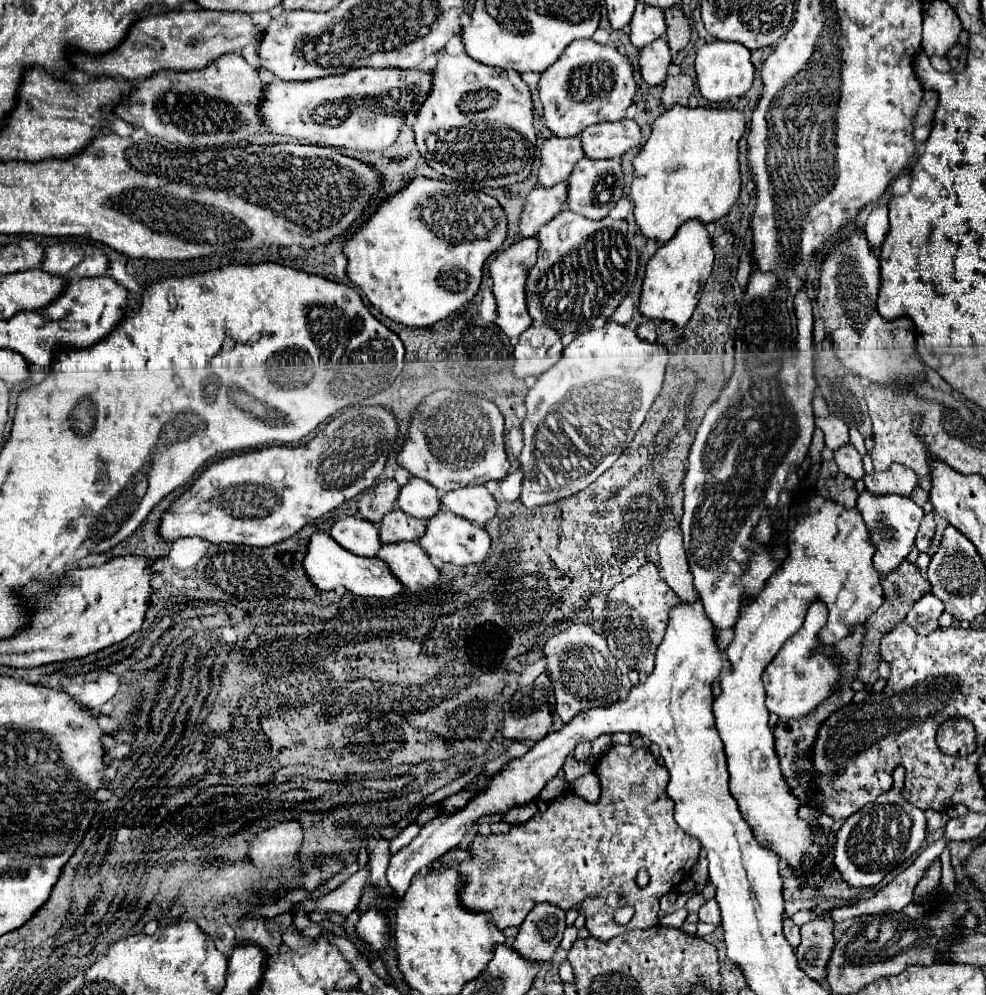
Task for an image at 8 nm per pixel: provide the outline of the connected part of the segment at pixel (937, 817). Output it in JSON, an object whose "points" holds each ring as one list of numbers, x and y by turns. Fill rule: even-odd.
{"points":[[927,809,927,811,925,811,925,817,927,817,927,831,937,831,937,829,945,827,947,821,949,821,949,815,947,815,945,811]]}

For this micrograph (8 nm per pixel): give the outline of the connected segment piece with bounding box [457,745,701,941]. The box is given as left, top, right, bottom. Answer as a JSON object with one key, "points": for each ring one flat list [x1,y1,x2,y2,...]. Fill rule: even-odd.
{"points":[[613,745,599,759,595,773,601,779,599,801,587,803,579,795,567,791,549,801,545,813,537,811,527,823,513,825,507,835,477,837,473,841,473,859,457,865,459,873,467,877,461,891,461,903,467,909,489,911,495,919,495,925,503,931,511,925,519,927,527,913,543,901,555,903,565,911,577,907,587,917,585,927,589,929,589,933,601,941,609,941,611,937,625,933,629,929,649,929,659,923,659,899,691,875,701,845,695,837,681,831,675,823,673,801,665,793,669,773,663,765,657,763,649,749],[639,869,647,869,651,877,645,889,639,889,635,883],[625,905,633,907,635,915,627,925,619,925,613,921,613,915,617,907]]}

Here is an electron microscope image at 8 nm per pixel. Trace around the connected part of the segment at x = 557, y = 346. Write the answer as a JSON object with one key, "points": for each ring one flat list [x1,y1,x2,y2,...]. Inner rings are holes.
{"points":[[531,325,527,331,523,331,513,351,515,377,539,377,553,367,563,351,561,339,561,333,551,325]]}

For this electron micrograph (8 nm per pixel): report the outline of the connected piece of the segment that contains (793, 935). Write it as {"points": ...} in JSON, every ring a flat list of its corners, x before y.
{"points":[[785,921,783,931,785,931,787,941,789,941,793,947,797,947,797,945,799,945,799,941,801,941,801,937,799,937,799,927,797,927,793,921]]}

